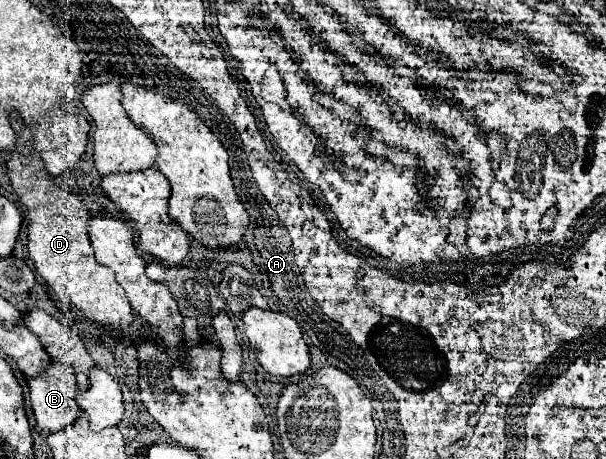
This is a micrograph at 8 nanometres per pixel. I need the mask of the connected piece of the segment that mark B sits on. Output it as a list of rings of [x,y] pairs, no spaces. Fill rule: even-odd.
[[[47,363],[45,375],[29,379],[29,389],[31,409],[43,431],[61,431],[77,419],[79,407],[75,401],[75,373],[69,367]]]

